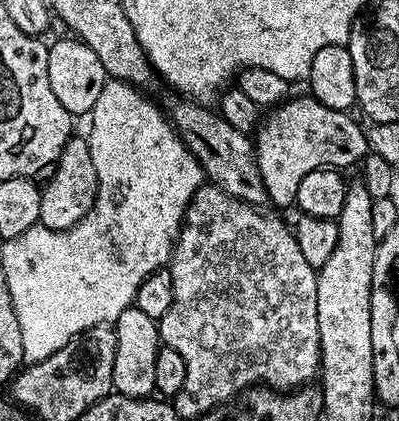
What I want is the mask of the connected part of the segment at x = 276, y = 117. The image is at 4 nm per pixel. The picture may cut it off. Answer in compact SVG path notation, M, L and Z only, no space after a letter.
M310 94L297 96L288 98L282 104L276 104L274 108L270 109L262 117L253 136L255 162L261 172L268 201L272 205L275 203L279 208L288 207L290 209L294 205L297 186L301 182L301 178L305 178L305 174L309 174L309 170L317 170L322 167L347 170L350 164L358 165L369 151L368 133L363 128L359 129L358 122L351 117L353 115L346 111L338 112L328 106L323 106Z

